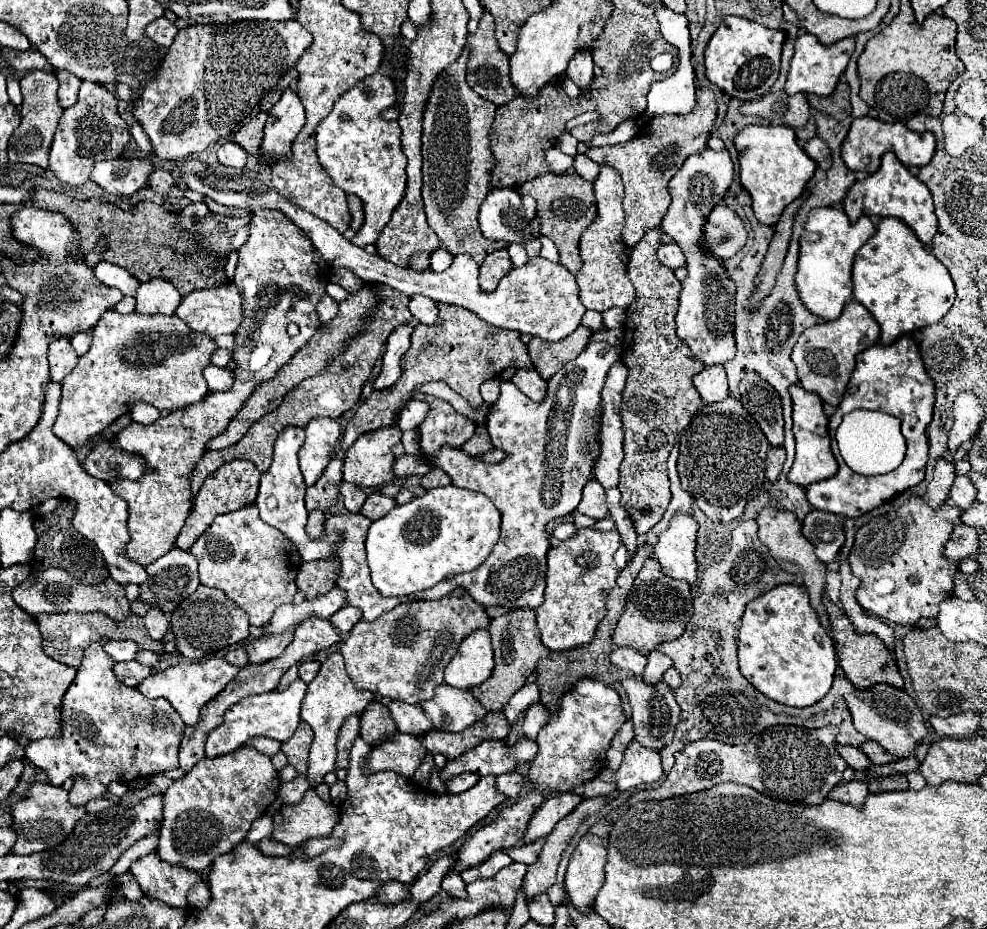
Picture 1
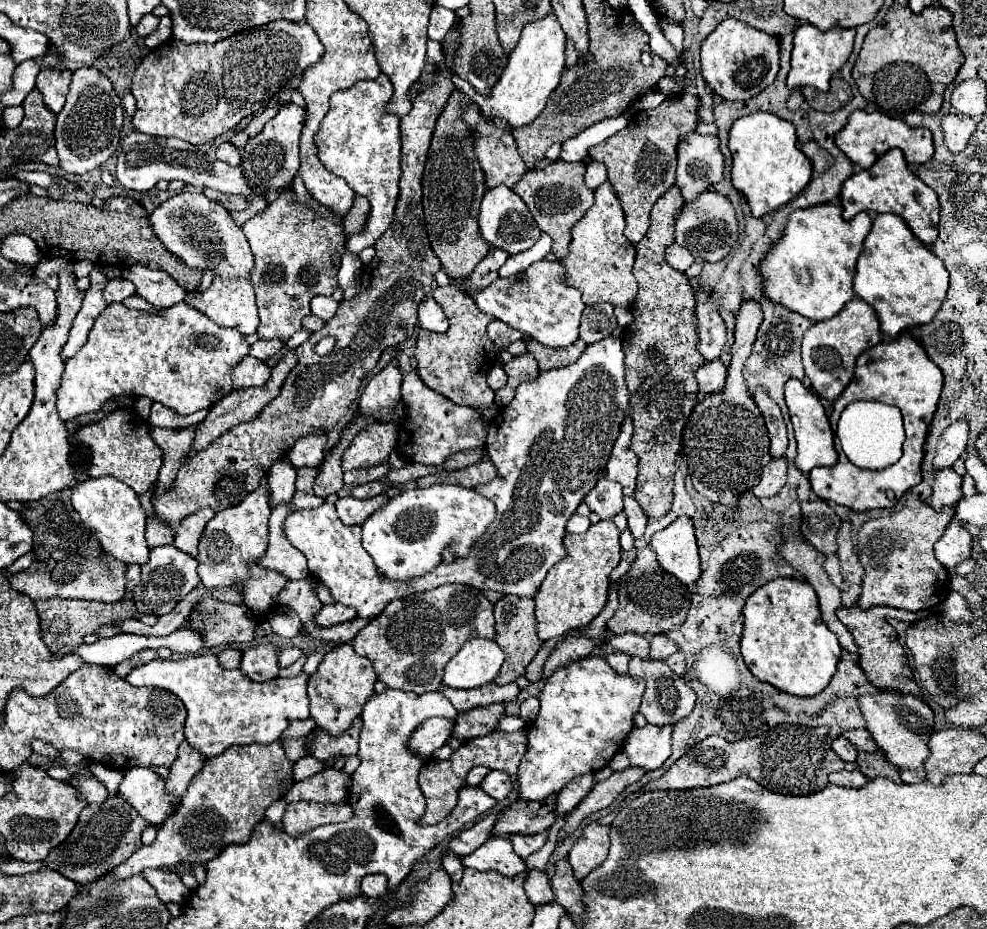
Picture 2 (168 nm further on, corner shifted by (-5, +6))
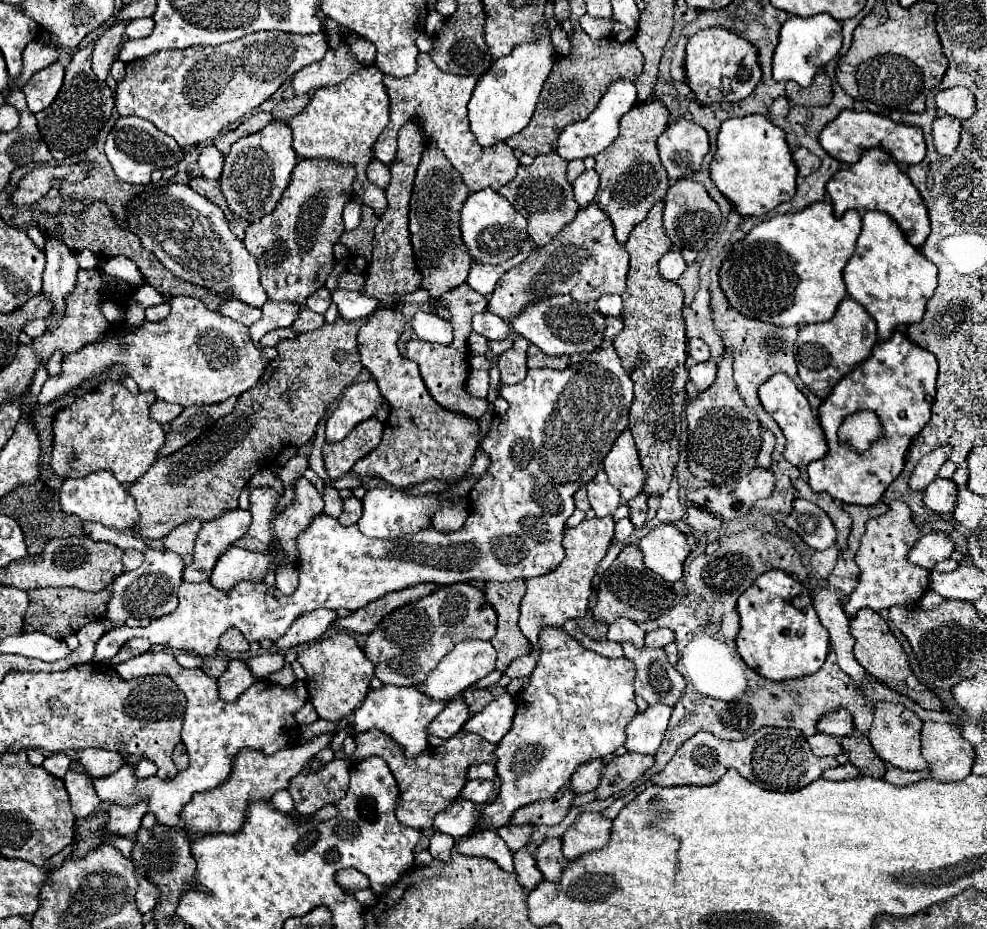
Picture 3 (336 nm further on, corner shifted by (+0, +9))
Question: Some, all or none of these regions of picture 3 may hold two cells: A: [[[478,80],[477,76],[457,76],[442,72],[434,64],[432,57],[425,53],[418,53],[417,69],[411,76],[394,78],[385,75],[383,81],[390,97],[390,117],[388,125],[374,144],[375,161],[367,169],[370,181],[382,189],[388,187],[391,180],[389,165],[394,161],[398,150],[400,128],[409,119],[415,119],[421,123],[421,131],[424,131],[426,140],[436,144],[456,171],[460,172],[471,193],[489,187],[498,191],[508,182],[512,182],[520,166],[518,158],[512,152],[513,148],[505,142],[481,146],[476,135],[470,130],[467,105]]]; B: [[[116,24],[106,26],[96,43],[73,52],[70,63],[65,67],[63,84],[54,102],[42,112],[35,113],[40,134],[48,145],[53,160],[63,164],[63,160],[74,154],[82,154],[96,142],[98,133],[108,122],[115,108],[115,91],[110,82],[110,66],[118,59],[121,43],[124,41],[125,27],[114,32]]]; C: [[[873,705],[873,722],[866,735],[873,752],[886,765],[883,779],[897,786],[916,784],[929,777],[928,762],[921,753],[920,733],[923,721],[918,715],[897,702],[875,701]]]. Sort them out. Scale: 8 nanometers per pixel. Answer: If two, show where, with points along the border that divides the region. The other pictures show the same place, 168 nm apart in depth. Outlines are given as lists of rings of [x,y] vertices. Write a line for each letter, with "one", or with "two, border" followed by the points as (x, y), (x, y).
A: one
B: two, border (93, 43), (91, 52), (92, 71), (100, 79), (107, 81)
C: two, border (888, 766), (890, 764), (904, 770), (927, 769)

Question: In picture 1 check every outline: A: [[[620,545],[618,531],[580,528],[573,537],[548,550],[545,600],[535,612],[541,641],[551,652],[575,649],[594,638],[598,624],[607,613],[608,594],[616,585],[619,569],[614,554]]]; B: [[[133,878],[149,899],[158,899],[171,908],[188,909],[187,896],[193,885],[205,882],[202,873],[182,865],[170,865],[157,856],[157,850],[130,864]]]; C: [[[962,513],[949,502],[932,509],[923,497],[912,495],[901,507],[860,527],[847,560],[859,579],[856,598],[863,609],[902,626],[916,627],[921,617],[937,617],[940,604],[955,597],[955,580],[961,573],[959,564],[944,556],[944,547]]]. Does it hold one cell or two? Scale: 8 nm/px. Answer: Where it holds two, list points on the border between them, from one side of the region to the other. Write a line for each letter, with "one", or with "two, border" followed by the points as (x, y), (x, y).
A: one
B: one
C: one

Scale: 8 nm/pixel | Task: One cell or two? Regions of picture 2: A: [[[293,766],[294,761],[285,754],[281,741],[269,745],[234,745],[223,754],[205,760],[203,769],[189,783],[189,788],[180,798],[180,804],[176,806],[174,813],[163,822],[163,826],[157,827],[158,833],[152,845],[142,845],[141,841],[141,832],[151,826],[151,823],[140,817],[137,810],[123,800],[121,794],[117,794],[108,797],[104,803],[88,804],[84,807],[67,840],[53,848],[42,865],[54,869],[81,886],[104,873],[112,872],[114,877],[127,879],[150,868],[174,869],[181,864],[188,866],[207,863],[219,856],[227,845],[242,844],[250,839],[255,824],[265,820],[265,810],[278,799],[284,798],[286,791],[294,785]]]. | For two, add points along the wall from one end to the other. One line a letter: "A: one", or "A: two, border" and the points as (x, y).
A: two, border (142, 845), (126, 859), (112, 871)

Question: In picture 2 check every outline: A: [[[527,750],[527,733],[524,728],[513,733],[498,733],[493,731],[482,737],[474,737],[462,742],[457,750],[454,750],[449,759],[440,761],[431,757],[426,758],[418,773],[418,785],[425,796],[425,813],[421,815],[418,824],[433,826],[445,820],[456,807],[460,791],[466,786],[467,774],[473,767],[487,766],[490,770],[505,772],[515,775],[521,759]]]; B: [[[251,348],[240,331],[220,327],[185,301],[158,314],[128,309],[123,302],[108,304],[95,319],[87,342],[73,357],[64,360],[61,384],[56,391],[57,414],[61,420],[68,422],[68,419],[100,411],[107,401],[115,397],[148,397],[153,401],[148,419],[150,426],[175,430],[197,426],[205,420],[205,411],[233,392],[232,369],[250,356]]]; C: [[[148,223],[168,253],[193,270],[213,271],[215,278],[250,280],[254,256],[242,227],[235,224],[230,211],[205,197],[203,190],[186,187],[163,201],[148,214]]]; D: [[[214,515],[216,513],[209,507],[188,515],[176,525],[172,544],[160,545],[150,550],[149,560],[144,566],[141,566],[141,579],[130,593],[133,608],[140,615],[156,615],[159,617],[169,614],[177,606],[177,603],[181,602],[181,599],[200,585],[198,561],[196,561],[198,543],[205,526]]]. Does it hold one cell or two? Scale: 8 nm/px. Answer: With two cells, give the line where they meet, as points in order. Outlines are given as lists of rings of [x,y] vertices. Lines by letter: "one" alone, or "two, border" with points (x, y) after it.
A: one
B: two, border (153, 402), (160, 402), (181, 414), (204, 411)
C: one
D: two, border (172, 543), (176, 548), (195, 558)

